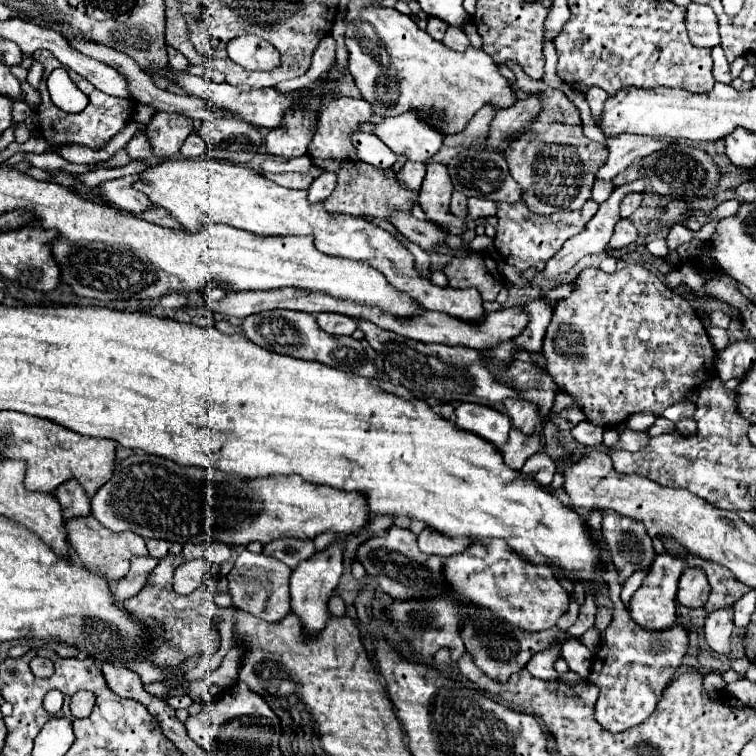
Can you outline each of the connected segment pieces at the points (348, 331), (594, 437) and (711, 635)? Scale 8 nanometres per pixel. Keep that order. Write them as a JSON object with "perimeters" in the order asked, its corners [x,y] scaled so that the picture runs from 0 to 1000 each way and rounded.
{"perimeters":[[[[421,414],[418,417],[421,430],[437,440],[437,443],[466,443],[471,438],[471,425],[460,417],[444,417],[444,414]]],[[[770,557],[765,560],[759,567],[757,567],[757,575],[765,586],[775,589],[775,591],[794,591],[796,589],[796,573],[799,567],[791,565],[791,562],[783,562],[778,557]]],[[[955,806],[955,808],[944,808],[934,816],[931,843],[944,866],[966,869],[966,864],[968,864],[968,856],[966,856],[966,840],[971,832],[968,811],[971,811],[971,806]]]]}

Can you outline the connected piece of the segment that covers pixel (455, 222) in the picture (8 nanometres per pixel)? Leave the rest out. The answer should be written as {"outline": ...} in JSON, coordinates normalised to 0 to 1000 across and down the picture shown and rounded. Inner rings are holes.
{"outline":[[[566,216],[563,234],[556,247],[553,271],[563,282],[563,290],[582,298],[595,311],[611,311],[616,295],[601,284],[595,284],[595,258],[598,242],[590,229],[590,218],[585,216]]]}

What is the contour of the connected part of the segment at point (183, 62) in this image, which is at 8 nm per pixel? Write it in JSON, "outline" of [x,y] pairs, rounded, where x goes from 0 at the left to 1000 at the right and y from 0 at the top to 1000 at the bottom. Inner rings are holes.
{"outline":[[[222,62],[222,83],[225,83],[225,89],[228,91],[233,91],[233,94],[241,94],[241,91],[249,91],[249,78],[238,70],[238,67],[233,67],[230,62]]]}

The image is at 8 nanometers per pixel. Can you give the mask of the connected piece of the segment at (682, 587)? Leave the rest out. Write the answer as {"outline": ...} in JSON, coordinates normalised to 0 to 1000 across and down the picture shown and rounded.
{"outline":[[[907,753],[897,771],[897,798],[905,803],[931,803],[939,787],[939,774],[926,753]]]}

